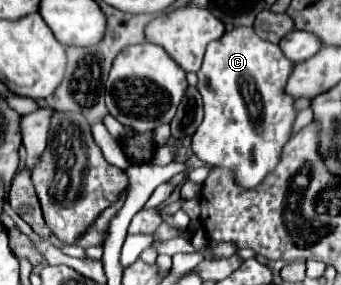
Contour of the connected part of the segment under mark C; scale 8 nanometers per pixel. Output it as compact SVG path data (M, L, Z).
M237 26L231 32L225 32L223 38L211 42L197 72L197 90L203 96L205 116L201 126L193 134L193 152L207 164L213 164L217 168L231 168L235 180L245 188L253 188L255 184L259 184L263 176L267 176L267 172L275 168L275 162L279 162L281 148L287 144L291 126L295 122L293 100L283 90L291 70L293 66L283 56L279 46L259 40L253 28Z

